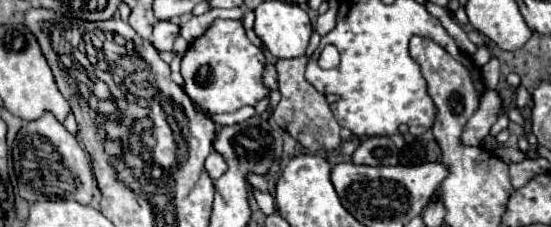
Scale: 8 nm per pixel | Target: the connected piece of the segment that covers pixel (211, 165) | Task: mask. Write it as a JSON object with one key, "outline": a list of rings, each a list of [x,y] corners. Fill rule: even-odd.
{"outline":[[[211,152],[211,154],[207,156],[207,160],[205,160],[205,170],[207,170],[207,174],[209,174],[213,180],[217,180],[217,178],[223,174],[223,170],[227,170],[227,164],[223,162],[223,158],[221,158],[219,154]]]}

